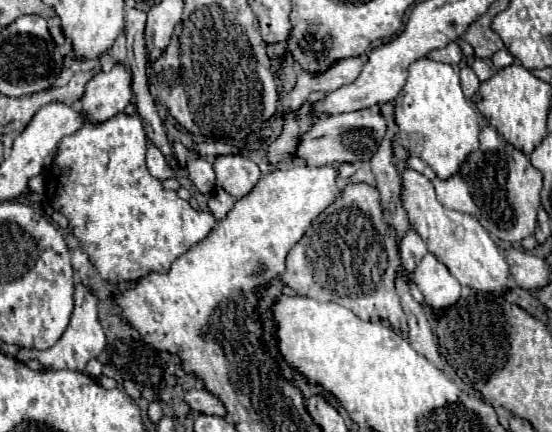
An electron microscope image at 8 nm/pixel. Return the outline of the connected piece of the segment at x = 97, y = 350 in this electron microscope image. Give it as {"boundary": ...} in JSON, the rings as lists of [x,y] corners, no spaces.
{"boundary":[[[76,285],[76,291],[74,291],[74,313],[70,317],[70,323],[68,323],[64,335],[50,349],[44,349],[44,351],[38,351],[38,349],[18,349],[16,357],[22,363],[28,363],[30,359],[38,359],[46,369],[54,369],[54,371],[60,371],[60,369],[84,371],[86,363],[90,359],[98,357],[104,351],[104,347],[106,347],[106,335],[104,335],[104,331],[100,327],[100,321],[98,321],[96,297],[84,285]]]}

